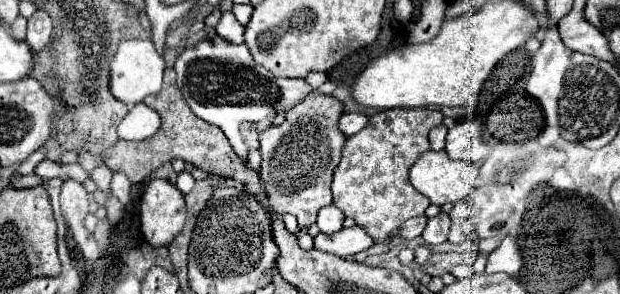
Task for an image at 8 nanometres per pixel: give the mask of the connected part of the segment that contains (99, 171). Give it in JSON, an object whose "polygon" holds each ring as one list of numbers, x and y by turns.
{"polygon":[[99,165,99,167,95,167,95,169,91,171,91,179,93,179,93,181,97,183,97,187,99,187,101,191,105,191,105,193,109,193,111,175,113,175,113,171,111,171,109,167,105,167,105,165]]}

